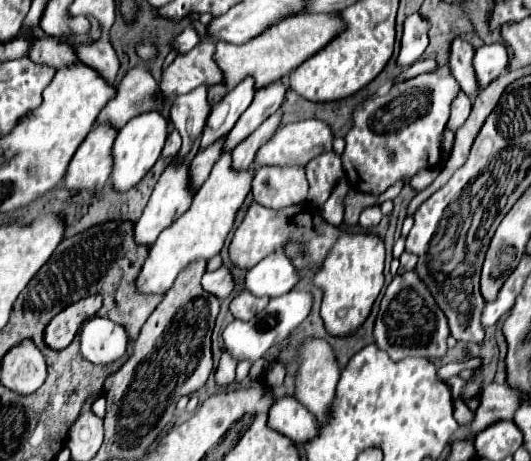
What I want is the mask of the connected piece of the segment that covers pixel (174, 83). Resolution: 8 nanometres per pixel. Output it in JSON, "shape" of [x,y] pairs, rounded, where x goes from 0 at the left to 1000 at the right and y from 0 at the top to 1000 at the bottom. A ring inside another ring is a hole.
{"shape":[[[379,87],[352,117],[337,117],[326,139],[307,156],[307,174],[299,187],[311,213],[311,230],[303,239],[303,252],[311,260],[318,260],[326,213],[367,195],[371,187],[401,187],[405,178],[416,178],[420,156],[409,143],[401,117],[405,95],[397,87]]]}

